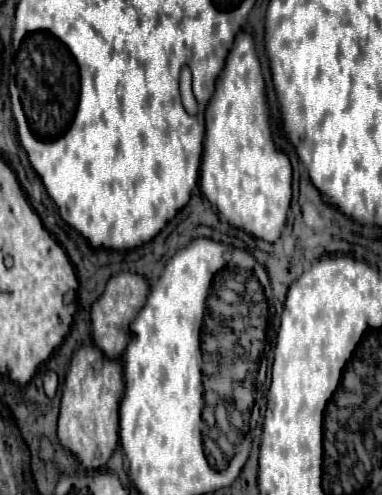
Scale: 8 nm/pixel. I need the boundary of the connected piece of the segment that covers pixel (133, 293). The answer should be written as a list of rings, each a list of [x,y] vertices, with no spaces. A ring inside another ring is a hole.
[[[121,272],[107,282],[105,292],[93,304],[93,308],[91,308],[93,340],[107,358],[119,358],[125,352],[125,346],[129,340],[129,324],[137,316],[137,312],[143,308],[147,292],[149,292],[149,286],[143,280],[143,276],[131,274],[131,272]]]

